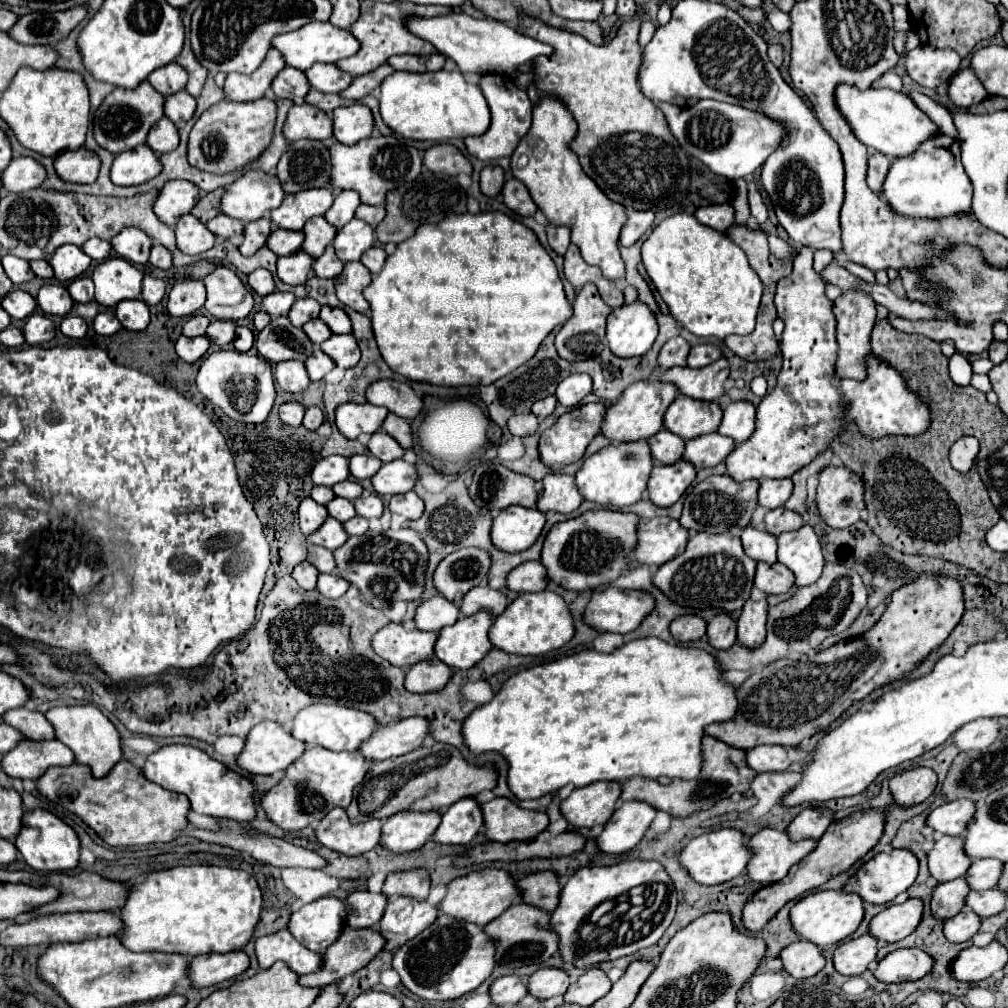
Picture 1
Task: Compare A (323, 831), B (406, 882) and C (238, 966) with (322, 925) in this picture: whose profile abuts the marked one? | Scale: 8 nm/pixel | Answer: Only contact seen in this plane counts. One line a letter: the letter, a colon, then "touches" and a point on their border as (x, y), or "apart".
A: apart
B: apart
C: apart

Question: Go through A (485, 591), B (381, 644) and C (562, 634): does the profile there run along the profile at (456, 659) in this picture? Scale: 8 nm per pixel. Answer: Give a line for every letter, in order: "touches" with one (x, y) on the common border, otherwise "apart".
A: touches (478, 611)
B: touches (434, 645)
C: touches (489, 632)

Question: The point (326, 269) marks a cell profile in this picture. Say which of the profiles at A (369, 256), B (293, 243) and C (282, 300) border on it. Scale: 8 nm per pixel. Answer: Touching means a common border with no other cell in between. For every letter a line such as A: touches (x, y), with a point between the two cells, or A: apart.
A: apart
B: apart
C: apart

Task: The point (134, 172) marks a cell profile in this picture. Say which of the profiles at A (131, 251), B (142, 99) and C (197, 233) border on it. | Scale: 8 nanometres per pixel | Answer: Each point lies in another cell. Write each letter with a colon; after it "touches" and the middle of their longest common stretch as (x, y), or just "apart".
A: apart
B: touches (131, 148)
C: apart

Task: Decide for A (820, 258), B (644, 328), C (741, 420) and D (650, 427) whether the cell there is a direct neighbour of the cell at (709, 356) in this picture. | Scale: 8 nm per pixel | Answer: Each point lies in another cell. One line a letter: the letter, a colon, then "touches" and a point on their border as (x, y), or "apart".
A: apart
B: apart
C: apart
D: apart

